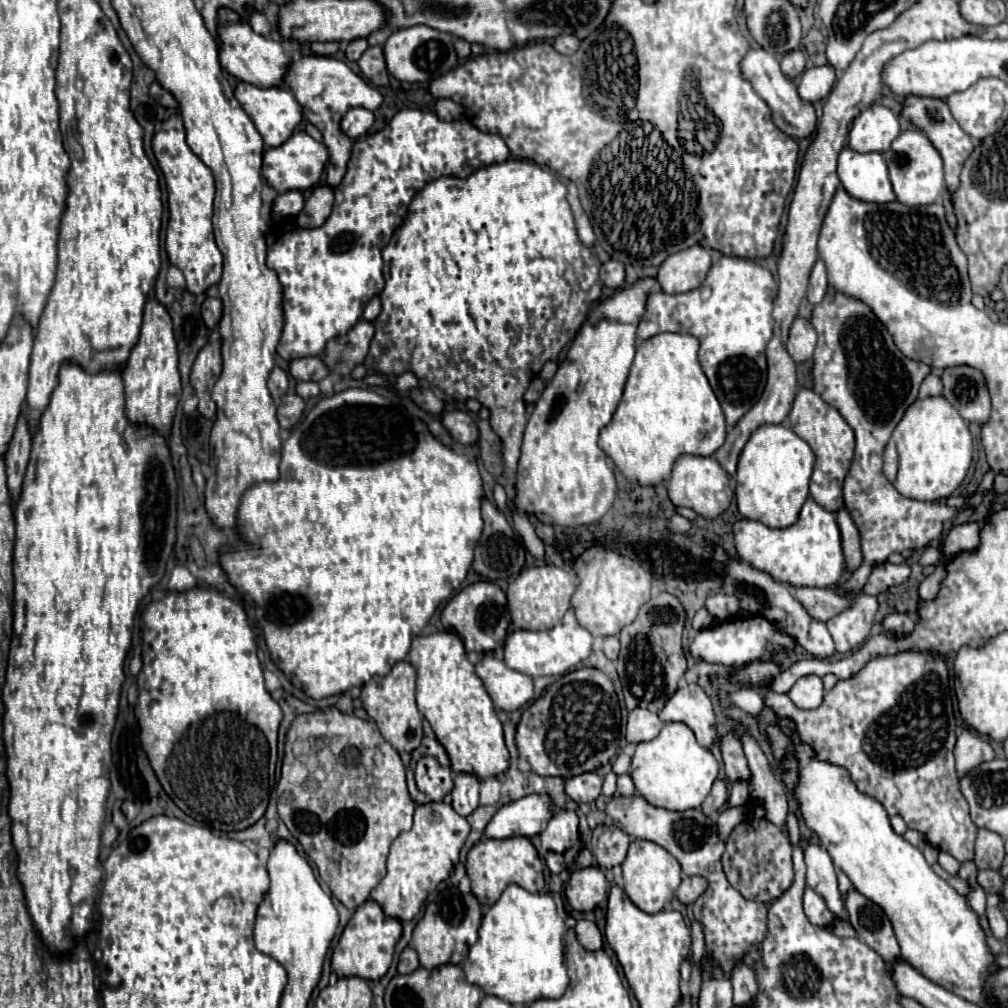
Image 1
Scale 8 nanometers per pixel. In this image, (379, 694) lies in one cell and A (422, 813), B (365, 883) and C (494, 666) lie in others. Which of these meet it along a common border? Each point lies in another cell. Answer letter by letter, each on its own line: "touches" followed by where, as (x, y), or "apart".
A: apart
B: touches (383, 736)
C: apart

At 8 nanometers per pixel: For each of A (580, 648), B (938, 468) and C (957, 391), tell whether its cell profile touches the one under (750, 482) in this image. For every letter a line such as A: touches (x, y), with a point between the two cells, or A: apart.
A: apart
B: apart
C: apart

